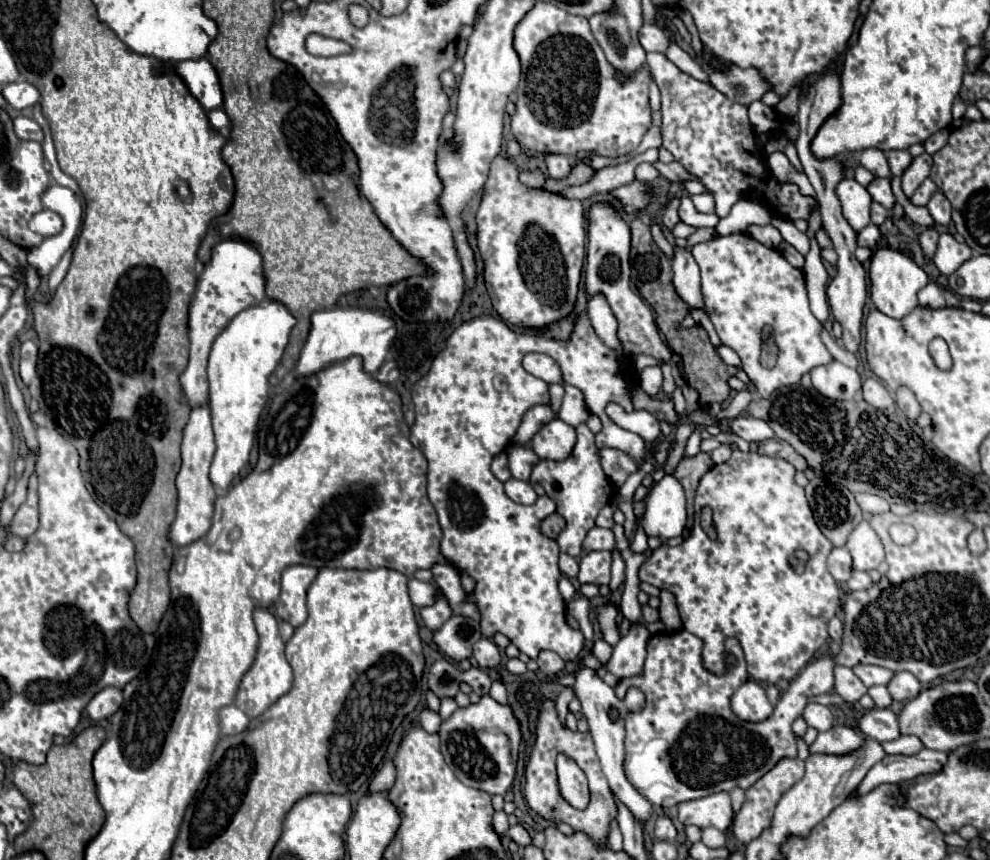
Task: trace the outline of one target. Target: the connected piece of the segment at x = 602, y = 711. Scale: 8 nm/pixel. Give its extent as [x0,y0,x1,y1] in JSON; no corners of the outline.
[575,669,653,825]

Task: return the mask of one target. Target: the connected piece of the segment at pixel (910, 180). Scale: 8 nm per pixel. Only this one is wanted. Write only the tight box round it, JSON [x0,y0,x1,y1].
[901,153,933,199]

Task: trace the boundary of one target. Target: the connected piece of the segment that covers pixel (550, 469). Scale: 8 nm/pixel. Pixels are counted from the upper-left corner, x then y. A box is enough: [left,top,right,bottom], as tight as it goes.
[531,423,611,557]

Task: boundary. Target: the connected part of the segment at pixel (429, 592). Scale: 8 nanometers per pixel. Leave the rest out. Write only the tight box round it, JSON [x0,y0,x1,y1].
[409,579,441,607]

